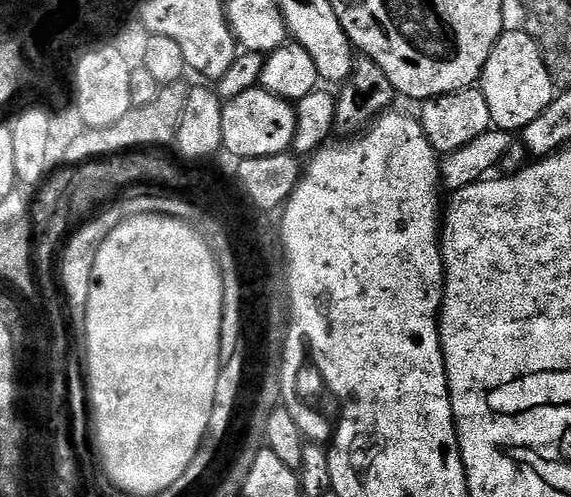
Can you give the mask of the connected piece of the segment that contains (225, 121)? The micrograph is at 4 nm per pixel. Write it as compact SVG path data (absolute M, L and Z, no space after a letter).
M261 86L246 89L221 107L222 147L225 153L230 152L235 159L268 157L287 153L291 147L297 126L295 107L287 100L272 95Z

